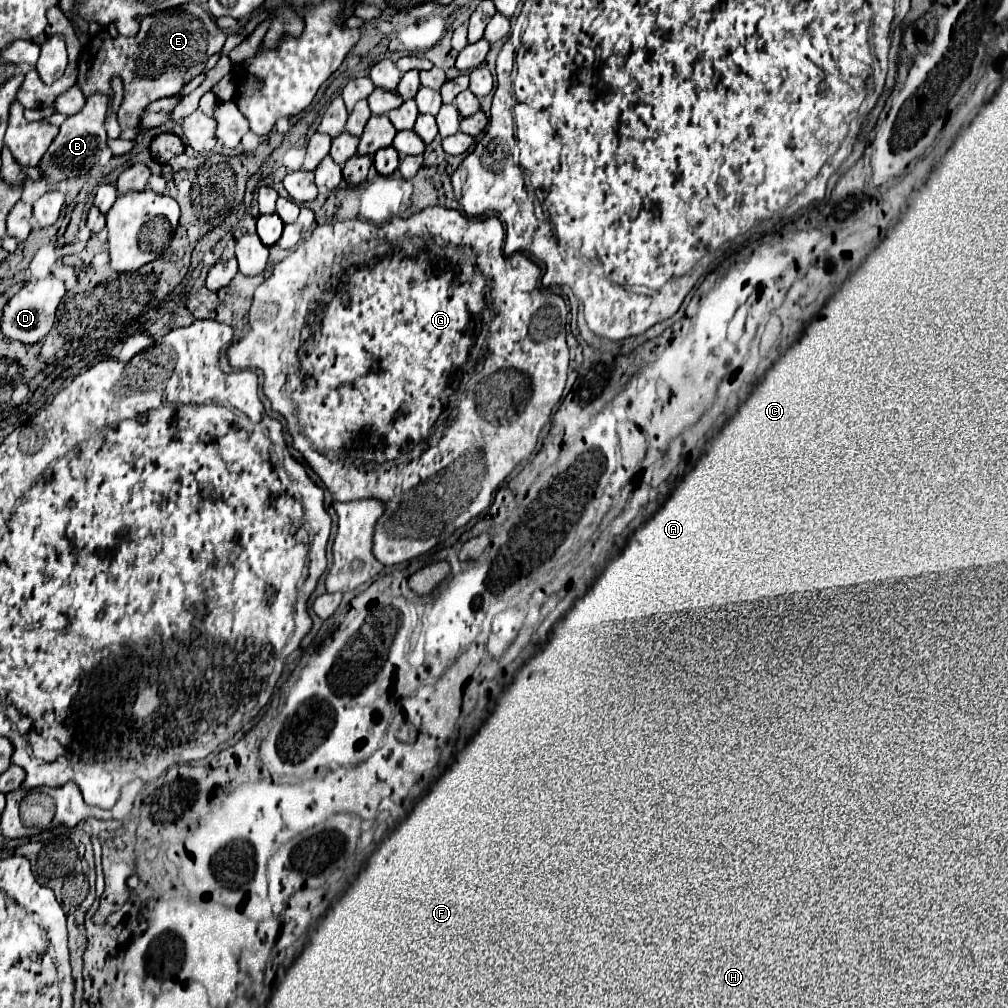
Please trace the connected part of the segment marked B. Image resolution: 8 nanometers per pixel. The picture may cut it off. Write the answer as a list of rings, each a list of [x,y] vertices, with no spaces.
[[[104,98],[86,100],[86,106],[78,114],[70,116],[60,126],[60,132],[52,140],[52,146],[48,148],[48,152],[40,160],[38,170],[40,170],[42,178],[52,178],[52,180],[60,182],[60,180],[68,180],[68,178],[76,178],[80,174],[86,174],[96,164],[98,154],[108,148],[106,146],[108,136],[106,136],[106,128],[104,128],[104,118],[106,118]]]

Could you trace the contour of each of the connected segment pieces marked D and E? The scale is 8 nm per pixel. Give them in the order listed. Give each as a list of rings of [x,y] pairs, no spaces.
[[[44,278],[38,282],[28,282],[20,292],[16,292],[8,304],[4,306],[2,314],[2,334],[10,340],[18,340],[24,344],[40,342],[52,328],[56,320],[56,308],[64,296],[66,288],[64,282],[58,278]]]
[[[196,2],[160,10],[150,16],[140,16],[140,28],[136,36],[110,36],[108,30],[100,30],[92,36],[78,60],[78,88],[86,98],[94,94],[108,96],[108,114],[112,112],[112,78],[118,76],[124,86],[122,104],[116,110],[116,120],[122,130],[138,130],[142,126],[142,114],[158,98],[178,94],[194,76],[198,76],[208,58],[222,50],[226,34],[216,26],[212,16]]]

